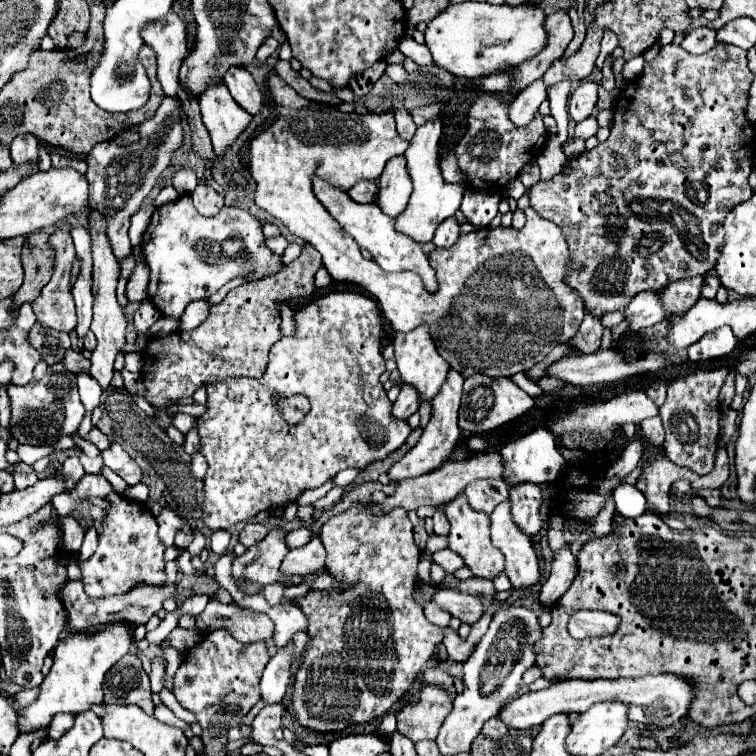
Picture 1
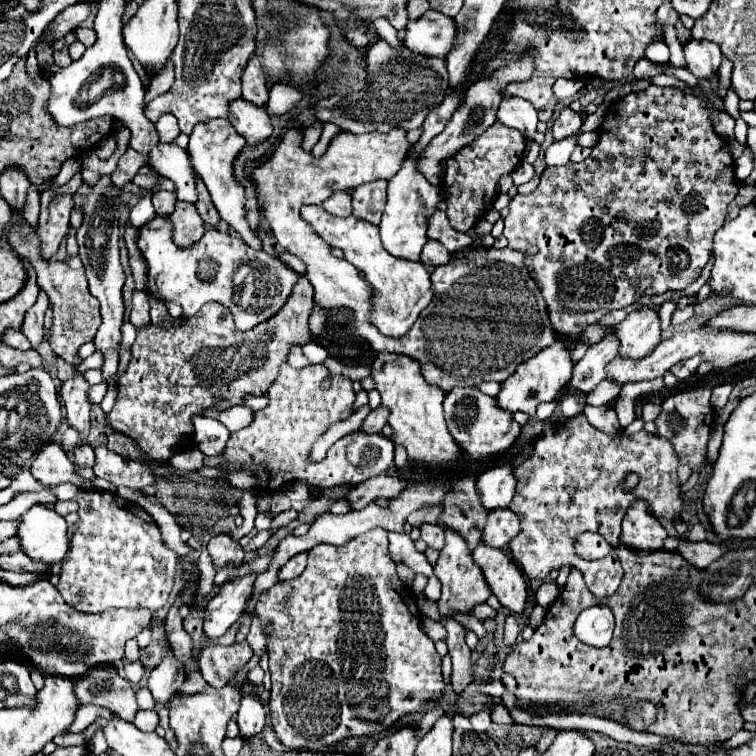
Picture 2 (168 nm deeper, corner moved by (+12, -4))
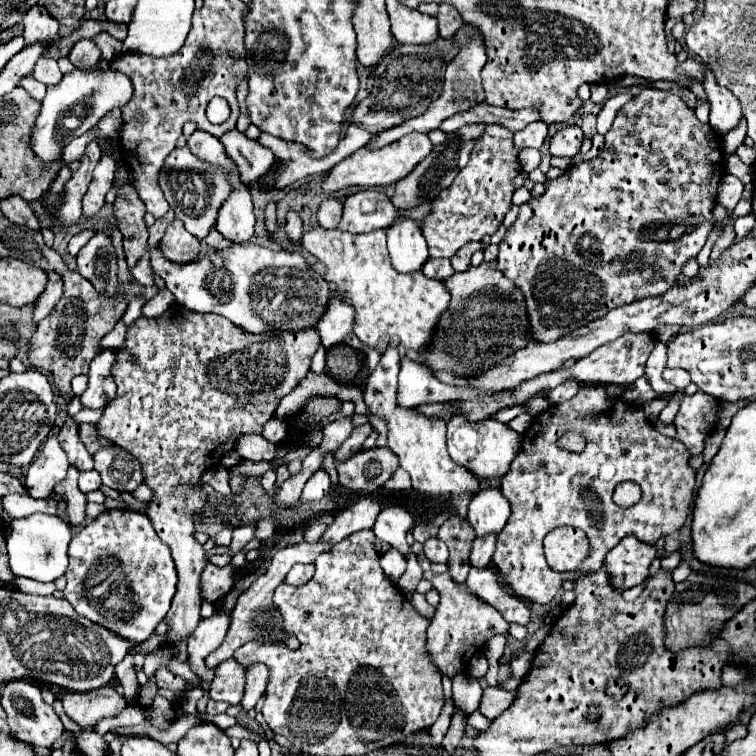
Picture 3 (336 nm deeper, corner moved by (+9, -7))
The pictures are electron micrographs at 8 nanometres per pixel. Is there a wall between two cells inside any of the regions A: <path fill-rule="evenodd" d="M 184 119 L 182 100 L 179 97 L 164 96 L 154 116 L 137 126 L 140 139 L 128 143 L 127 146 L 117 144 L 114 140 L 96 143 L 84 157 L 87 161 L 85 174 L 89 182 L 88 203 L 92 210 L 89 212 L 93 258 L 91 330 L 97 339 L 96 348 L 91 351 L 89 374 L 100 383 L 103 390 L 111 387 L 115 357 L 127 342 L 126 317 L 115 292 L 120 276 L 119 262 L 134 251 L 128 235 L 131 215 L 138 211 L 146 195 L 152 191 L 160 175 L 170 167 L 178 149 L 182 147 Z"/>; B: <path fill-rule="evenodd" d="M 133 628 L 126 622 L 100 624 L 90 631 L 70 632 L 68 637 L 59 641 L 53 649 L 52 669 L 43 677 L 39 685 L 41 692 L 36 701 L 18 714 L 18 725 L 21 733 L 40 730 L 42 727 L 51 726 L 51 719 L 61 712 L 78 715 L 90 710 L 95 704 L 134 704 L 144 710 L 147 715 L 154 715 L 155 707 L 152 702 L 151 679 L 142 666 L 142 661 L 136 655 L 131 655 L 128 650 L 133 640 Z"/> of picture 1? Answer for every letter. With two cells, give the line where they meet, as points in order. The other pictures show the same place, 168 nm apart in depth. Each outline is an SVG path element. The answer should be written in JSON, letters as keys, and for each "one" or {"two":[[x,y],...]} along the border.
{"A":{"two":[[92,211],[96,209],[107,223],[106,236],[111,245],[112,253],[118,262]]},"B":{"two":[[127,654],[124,654],[106,672],[102,684],[103,701]]}}

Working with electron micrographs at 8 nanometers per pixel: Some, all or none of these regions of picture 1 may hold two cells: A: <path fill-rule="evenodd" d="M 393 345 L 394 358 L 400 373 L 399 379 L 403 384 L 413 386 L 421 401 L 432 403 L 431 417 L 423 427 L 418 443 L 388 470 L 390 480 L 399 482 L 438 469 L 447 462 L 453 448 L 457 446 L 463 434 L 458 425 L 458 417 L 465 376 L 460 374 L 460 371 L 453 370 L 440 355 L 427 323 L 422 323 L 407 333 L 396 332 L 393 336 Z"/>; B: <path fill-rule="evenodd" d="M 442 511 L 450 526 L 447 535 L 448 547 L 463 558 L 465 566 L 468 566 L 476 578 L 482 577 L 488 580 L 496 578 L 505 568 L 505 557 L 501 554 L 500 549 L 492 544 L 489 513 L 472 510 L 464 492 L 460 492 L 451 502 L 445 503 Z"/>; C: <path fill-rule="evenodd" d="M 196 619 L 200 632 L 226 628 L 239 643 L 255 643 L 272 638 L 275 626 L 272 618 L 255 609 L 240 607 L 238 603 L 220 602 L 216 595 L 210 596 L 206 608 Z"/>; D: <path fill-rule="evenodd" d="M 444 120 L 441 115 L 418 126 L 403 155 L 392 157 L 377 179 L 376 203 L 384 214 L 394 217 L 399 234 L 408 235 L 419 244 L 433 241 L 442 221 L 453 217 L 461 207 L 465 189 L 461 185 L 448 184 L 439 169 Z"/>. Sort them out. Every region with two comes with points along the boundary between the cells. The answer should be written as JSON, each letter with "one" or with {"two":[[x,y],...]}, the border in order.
{"A":{"two":[[450,367],[446,378],[431,402]]},"B":"one","C":"one","D":{"two":[[404,154],[407,173],[412,183],[412,190],[406,205],[394,217]]}}

